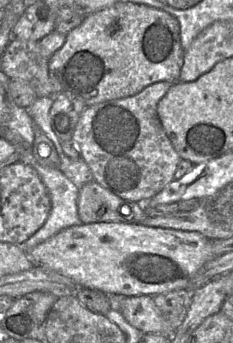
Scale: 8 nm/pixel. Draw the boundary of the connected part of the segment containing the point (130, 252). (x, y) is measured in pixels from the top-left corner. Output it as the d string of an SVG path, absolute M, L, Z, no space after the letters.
M127 222L81 223L58 232L27 252L33 265L53 270L85 288L107 295L155 296L188 289L191 280L215 255L211 240L201 233Z

